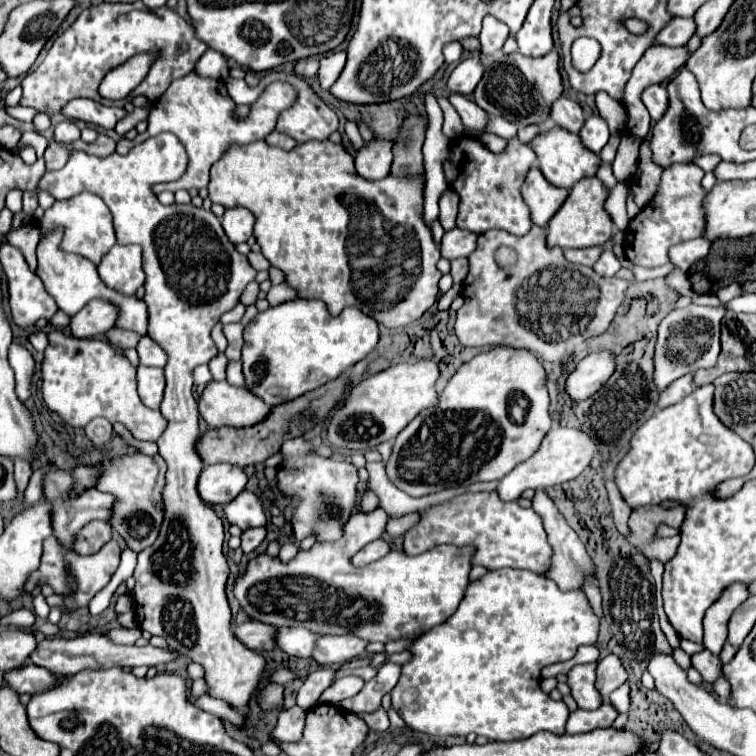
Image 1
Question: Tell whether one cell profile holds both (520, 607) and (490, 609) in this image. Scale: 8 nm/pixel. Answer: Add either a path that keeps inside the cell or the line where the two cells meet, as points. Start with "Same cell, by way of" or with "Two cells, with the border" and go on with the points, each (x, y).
Same cell, by way of (504, 598)

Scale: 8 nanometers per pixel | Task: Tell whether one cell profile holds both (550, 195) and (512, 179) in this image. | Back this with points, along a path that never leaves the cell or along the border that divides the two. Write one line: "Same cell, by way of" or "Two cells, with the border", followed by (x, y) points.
Two cells, with the border (534, 224), (530, 218), (529, 208), (521, 195), (521, 189), (529, 171), (537, 165)

